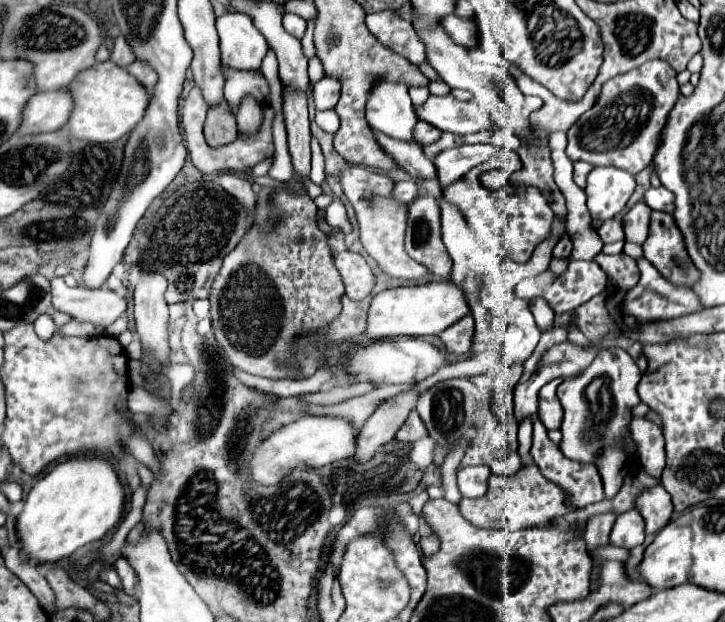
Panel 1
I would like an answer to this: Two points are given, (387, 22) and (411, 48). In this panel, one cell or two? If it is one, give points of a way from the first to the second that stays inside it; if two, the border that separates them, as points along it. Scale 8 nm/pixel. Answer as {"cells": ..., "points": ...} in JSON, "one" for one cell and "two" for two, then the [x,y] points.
{"cells":"one","points":[[389,27],[407,27],[413,41]]}

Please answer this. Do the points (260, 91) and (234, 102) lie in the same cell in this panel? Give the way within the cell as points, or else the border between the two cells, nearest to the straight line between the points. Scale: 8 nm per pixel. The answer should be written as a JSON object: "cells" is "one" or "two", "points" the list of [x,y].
{"cells":"one","points":[[234,95]]}

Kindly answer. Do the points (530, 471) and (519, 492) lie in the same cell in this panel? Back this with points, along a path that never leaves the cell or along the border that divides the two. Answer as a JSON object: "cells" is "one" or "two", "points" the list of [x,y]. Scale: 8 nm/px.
{"cells":"one","points":[[525,494]]}

